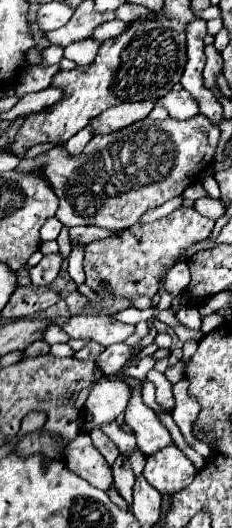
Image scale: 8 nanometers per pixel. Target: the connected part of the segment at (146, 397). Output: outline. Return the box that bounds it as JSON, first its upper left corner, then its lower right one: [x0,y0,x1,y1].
[142,380,170,414]

